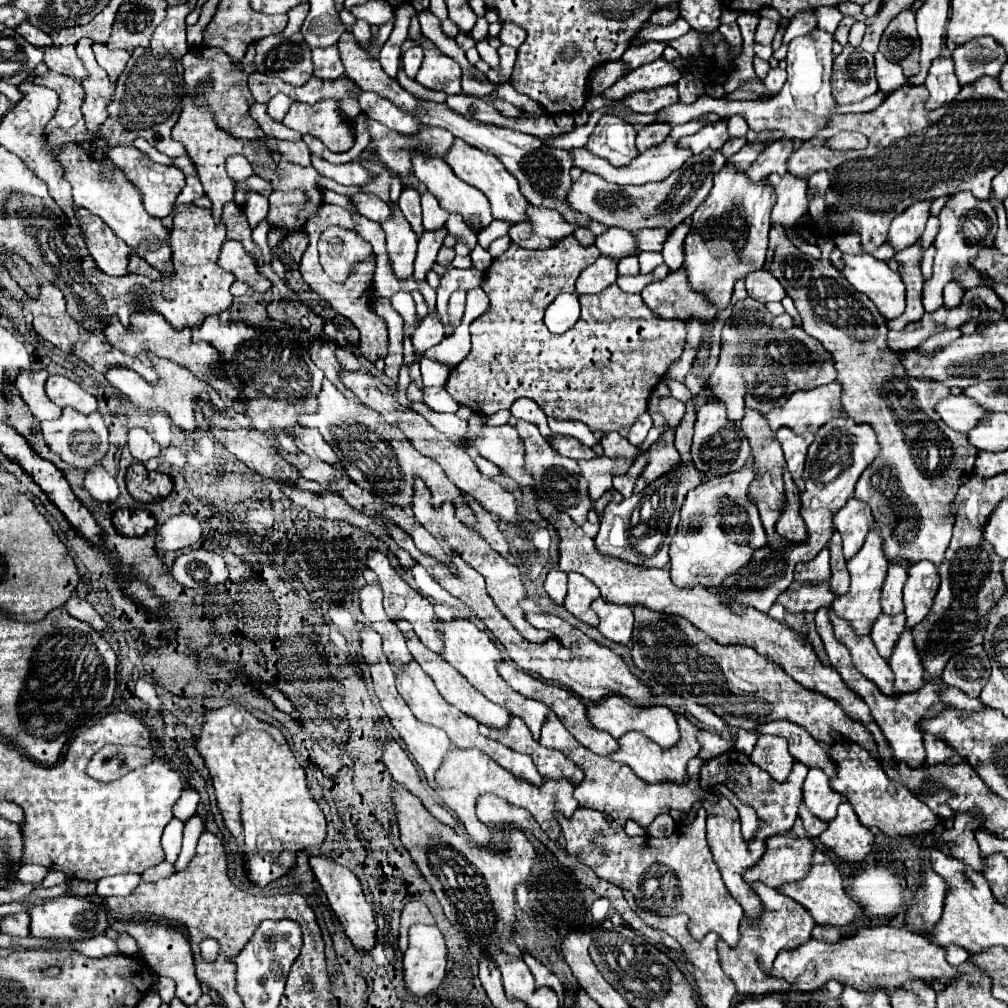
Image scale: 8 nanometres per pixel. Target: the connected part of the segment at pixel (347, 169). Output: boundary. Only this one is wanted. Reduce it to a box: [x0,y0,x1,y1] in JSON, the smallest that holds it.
[312,156,372,186]

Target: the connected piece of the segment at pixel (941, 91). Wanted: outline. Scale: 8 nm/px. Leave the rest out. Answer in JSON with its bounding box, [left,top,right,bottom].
[924,56,962,110]

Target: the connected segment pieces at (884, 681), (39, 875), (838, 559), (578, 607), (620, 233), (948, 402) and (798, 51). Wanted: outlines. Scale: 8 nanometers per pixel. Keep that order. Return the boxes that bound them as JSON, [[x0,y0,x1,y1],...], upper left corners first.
[[830,610,900,696],[16,864,48,884],[828,532,848,596],[564,572,600,626],[594,228,638,260],[936,394,988,432],[658,28,836,140]]

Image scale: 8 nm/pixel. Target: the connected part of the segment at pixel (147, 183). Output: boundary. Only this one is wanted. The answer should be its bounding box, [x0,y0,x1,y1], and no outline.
[106,144,184,218]

